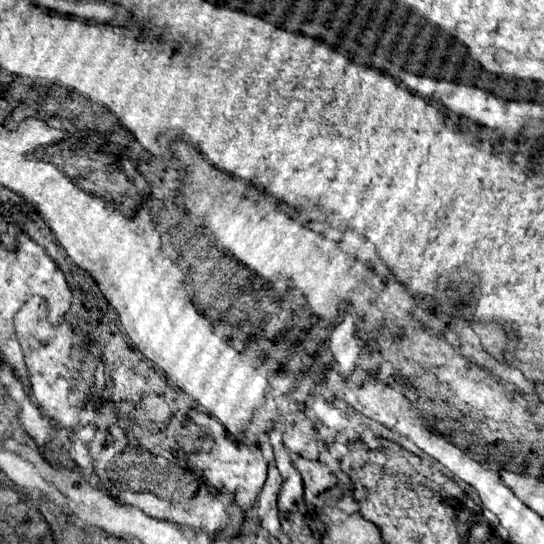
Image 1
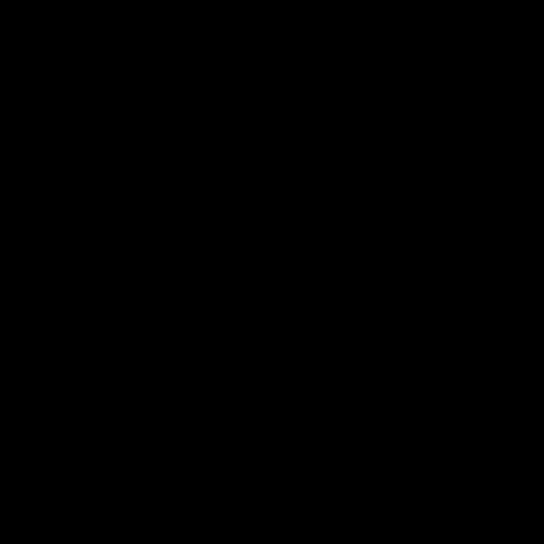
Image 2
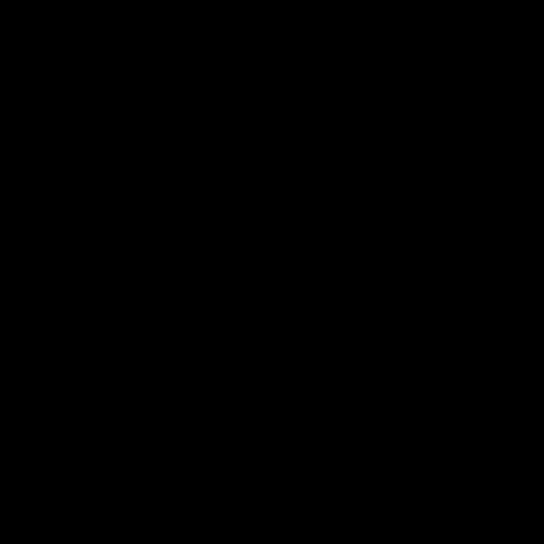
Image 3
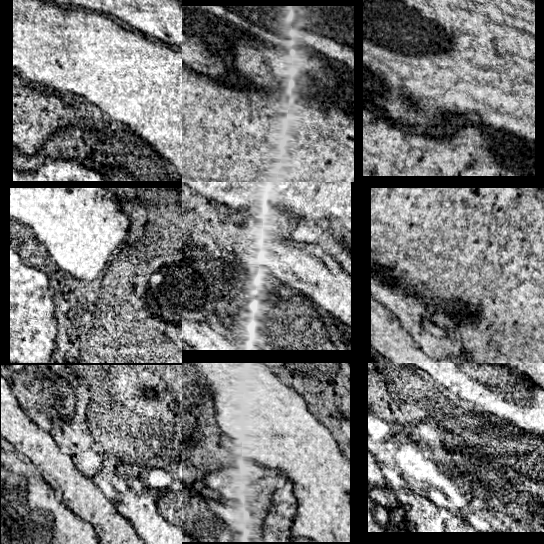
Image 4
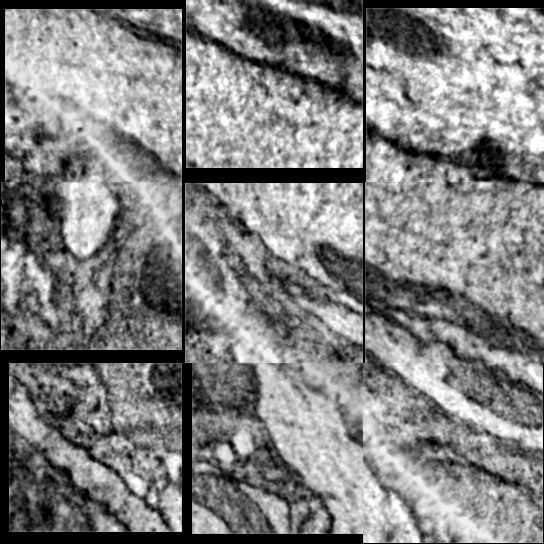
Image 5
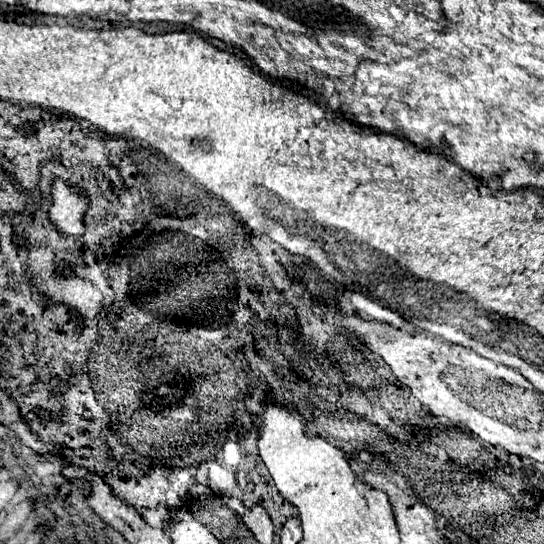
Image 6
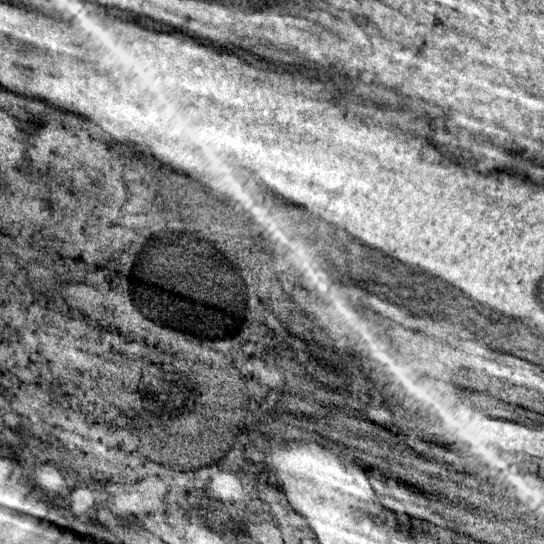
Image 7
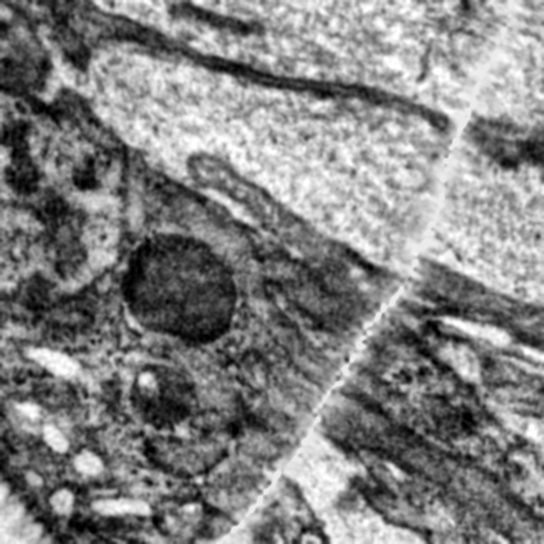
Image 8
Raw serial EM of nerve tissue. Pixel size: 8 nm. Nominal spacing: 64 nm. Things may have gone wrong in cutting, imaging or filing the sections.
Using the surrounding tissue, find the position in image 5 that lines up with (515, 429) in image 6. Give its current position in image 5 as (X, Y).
(526, 428)

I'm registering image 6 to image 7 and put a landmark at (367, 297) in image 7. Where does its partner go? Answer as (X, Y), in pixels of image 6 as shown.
(368, 303)

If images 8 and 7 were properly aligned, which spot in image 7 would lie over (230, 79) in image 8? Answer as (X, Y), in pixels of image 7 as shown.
(236, 59)

